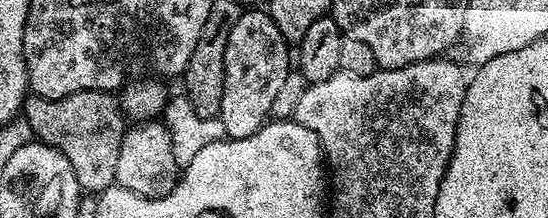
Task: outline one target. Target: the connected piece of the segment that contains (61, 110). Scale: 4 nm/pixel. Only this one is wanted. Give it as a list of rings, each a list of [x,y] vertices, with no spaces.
[[[101,89],[77,91],[59,99],[45,99],[29,95],[22,112],[30,125],[32,134],[42,144],[61,151],[65,161],[73,167],[80,190],[98,195],[115,184],[117,154],[121,151],[121,139],[125,132],[121,105],[110,92]]]

